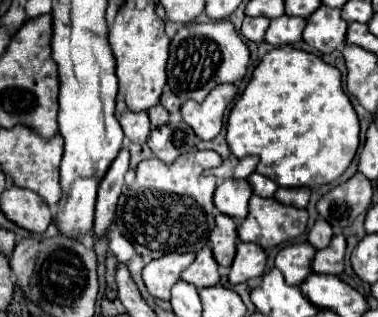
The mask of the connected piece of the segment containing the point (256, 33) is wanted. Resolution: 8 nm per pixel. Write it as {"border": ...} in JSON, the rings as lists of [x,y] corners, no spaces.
{"border":[[[258,16],[258,18],[244,18],[244,24],[242,24],[242,34],[252,40],[252,42],[264,42],[264,34],[270,26],[270,20],[266,16]]]}

